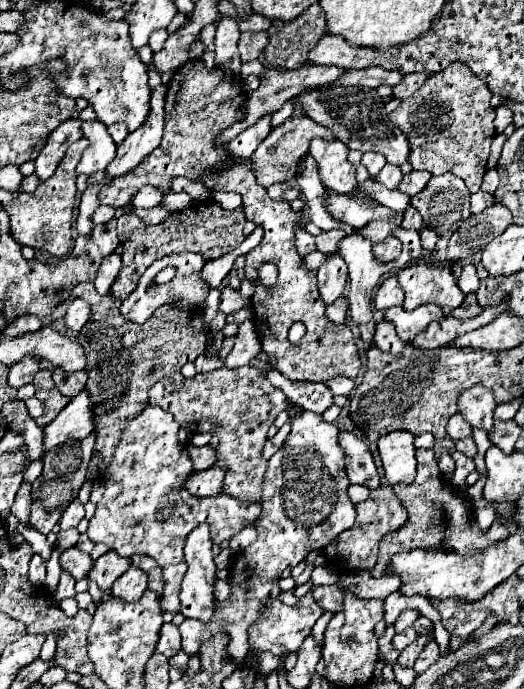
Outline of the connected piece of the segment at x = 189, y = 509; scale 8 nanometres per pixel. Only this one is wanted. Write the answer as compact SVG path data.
M146 406L122 432L122 438L112 454L112 460L104 472L104 484L106 492L102 500L96 506L96 514L90 518L88 526L88 536L92 542L102 542L110 550L114 550L120 556L132 556L132 554L148 554L152 556L164 570L166 586L164 594L160 598L160 604L164 612L180 612L180 580L186 572L186 562L184 562L184 544L186 536L200 524L208 522L211 540L213 543L220 544L224 540L231 540L242 528L248 524L254 524L260 518L262 506L260 502L248 502L248 500L238 500L226 494L220 494L216 498L200 498L190 494L184 488L184 482L192 476L192 460L186 452L186 446L178 442L178 430L180 426L174 422L170 412L164 412L158 406Z

